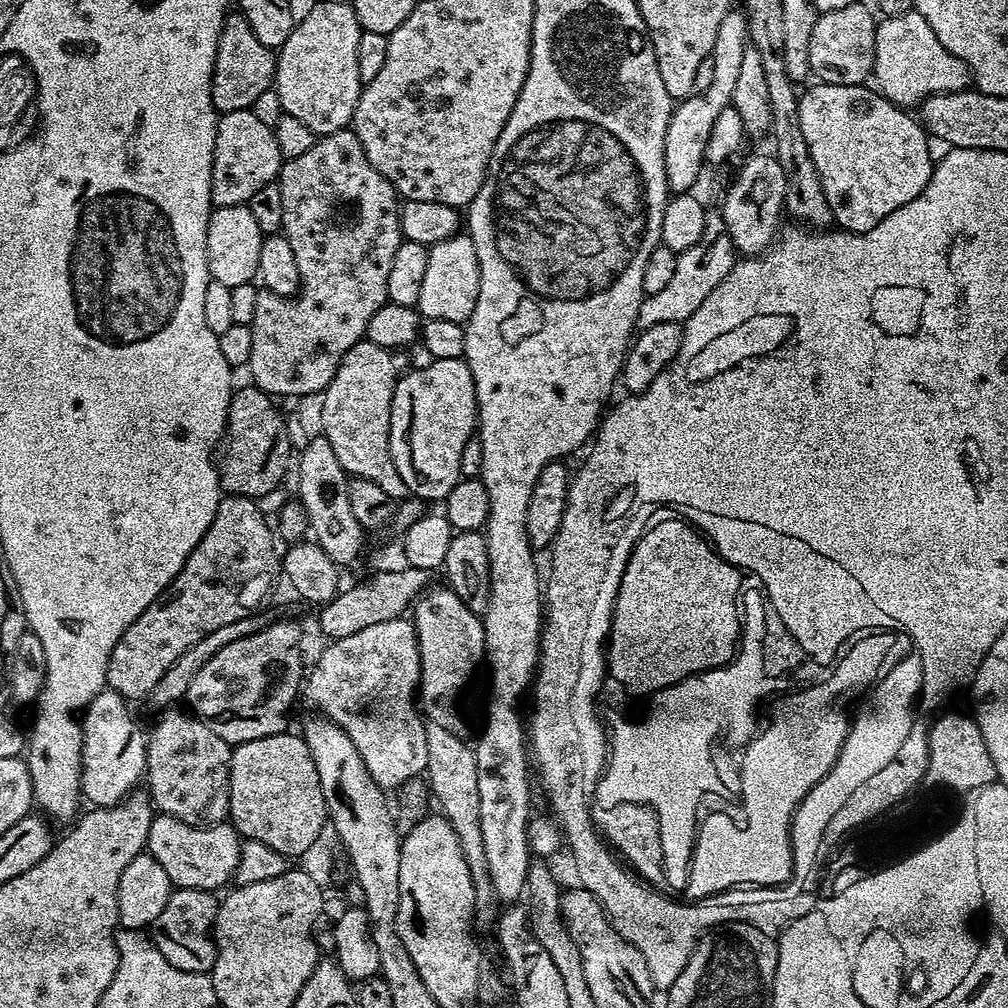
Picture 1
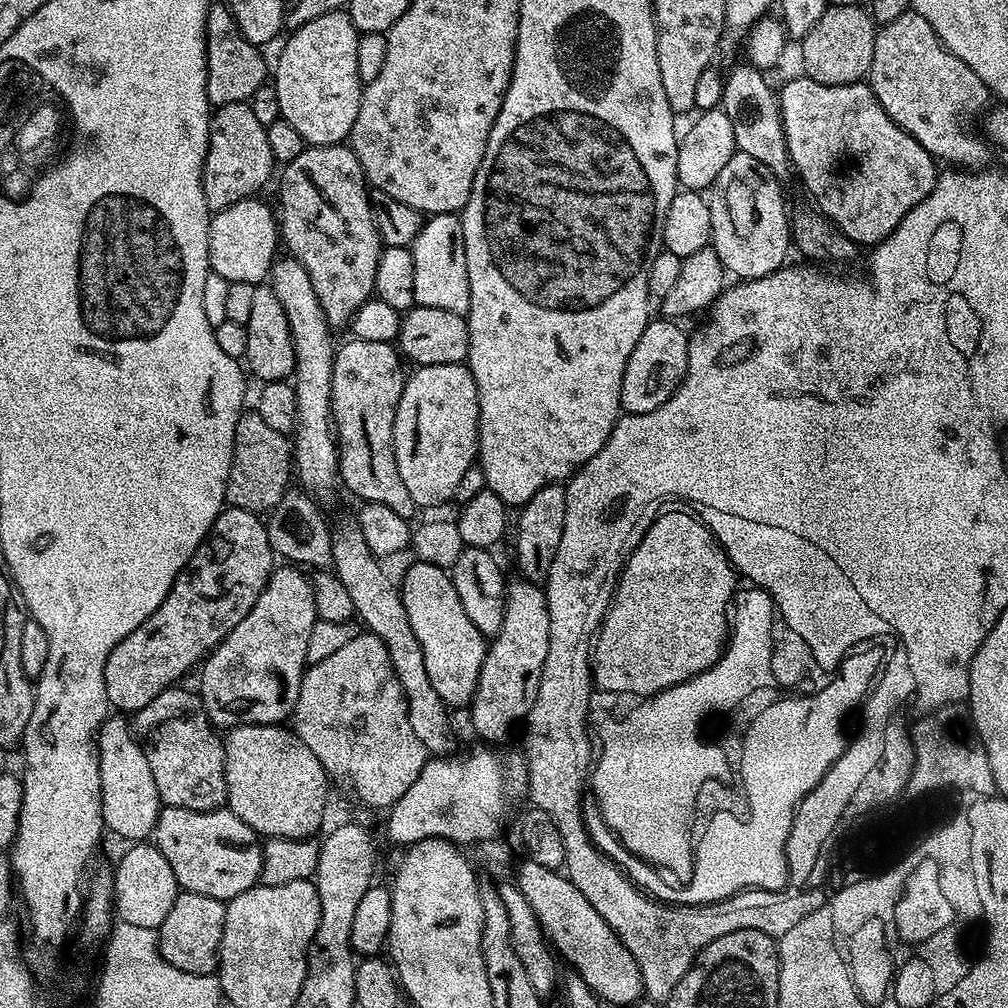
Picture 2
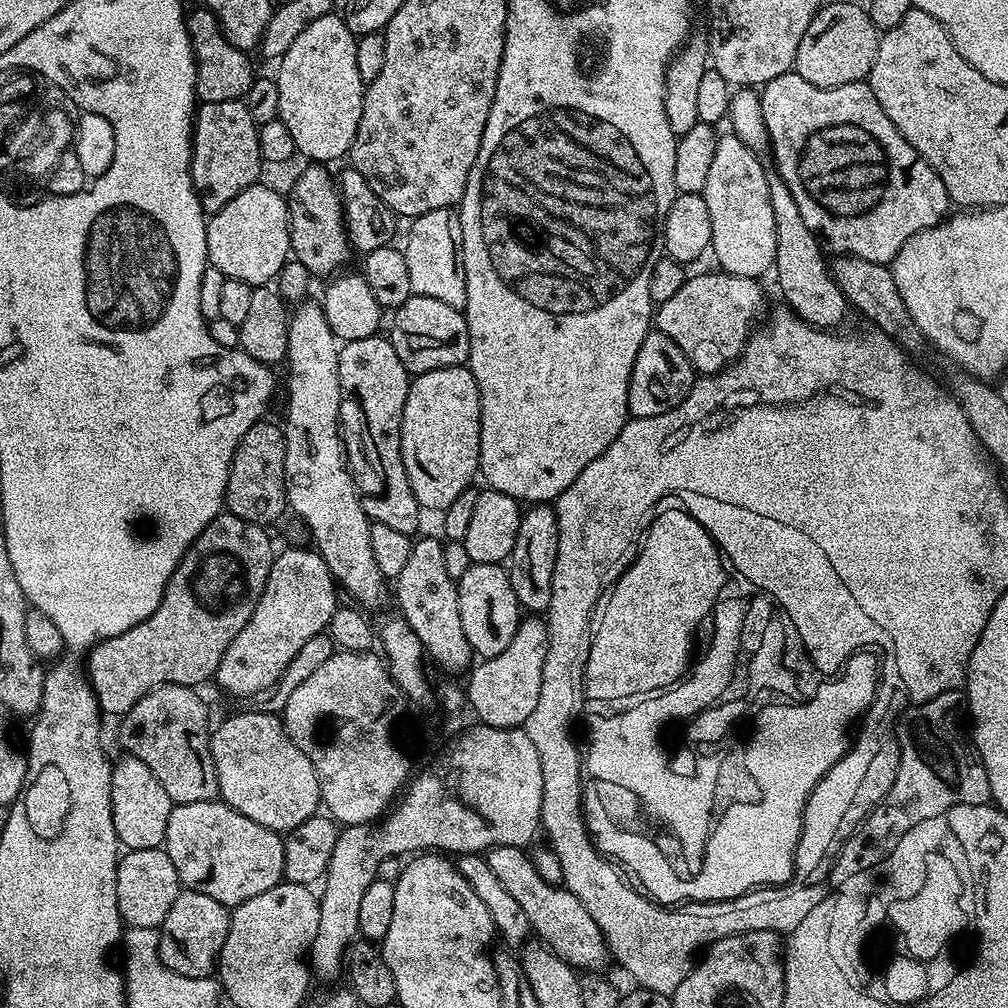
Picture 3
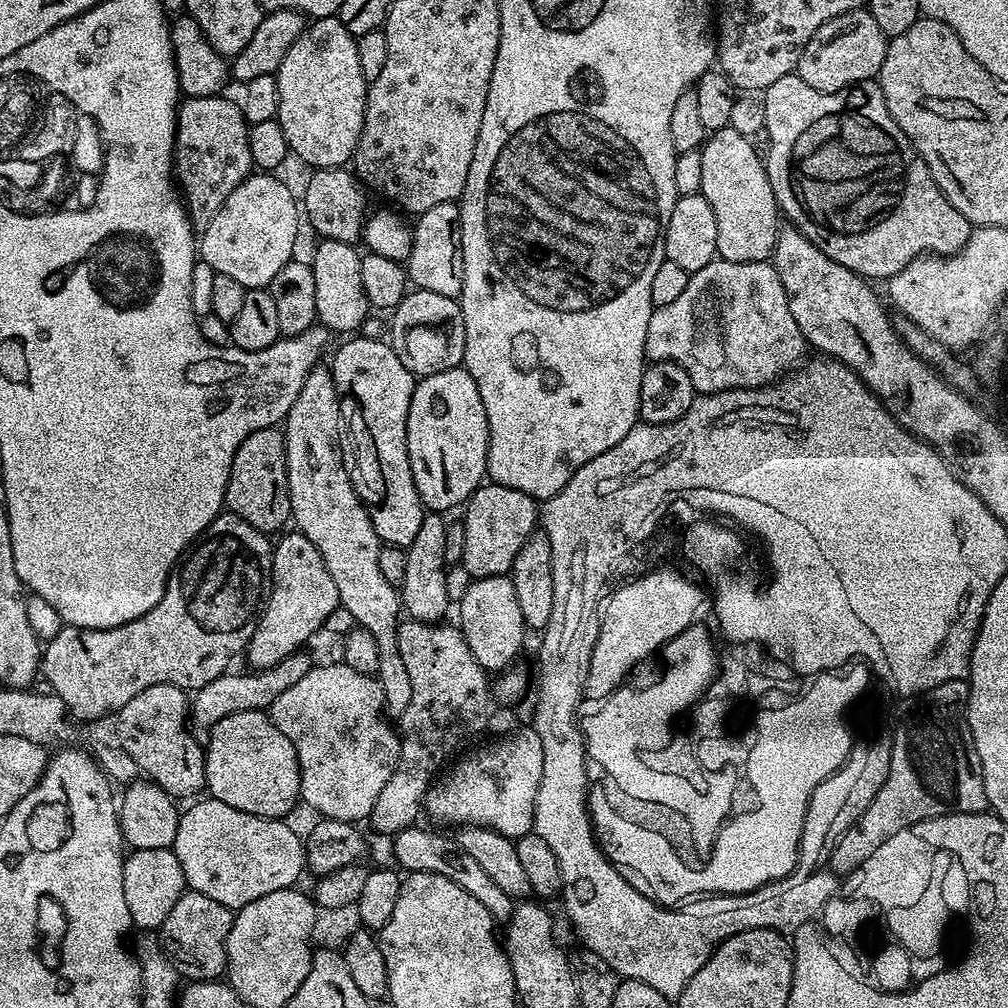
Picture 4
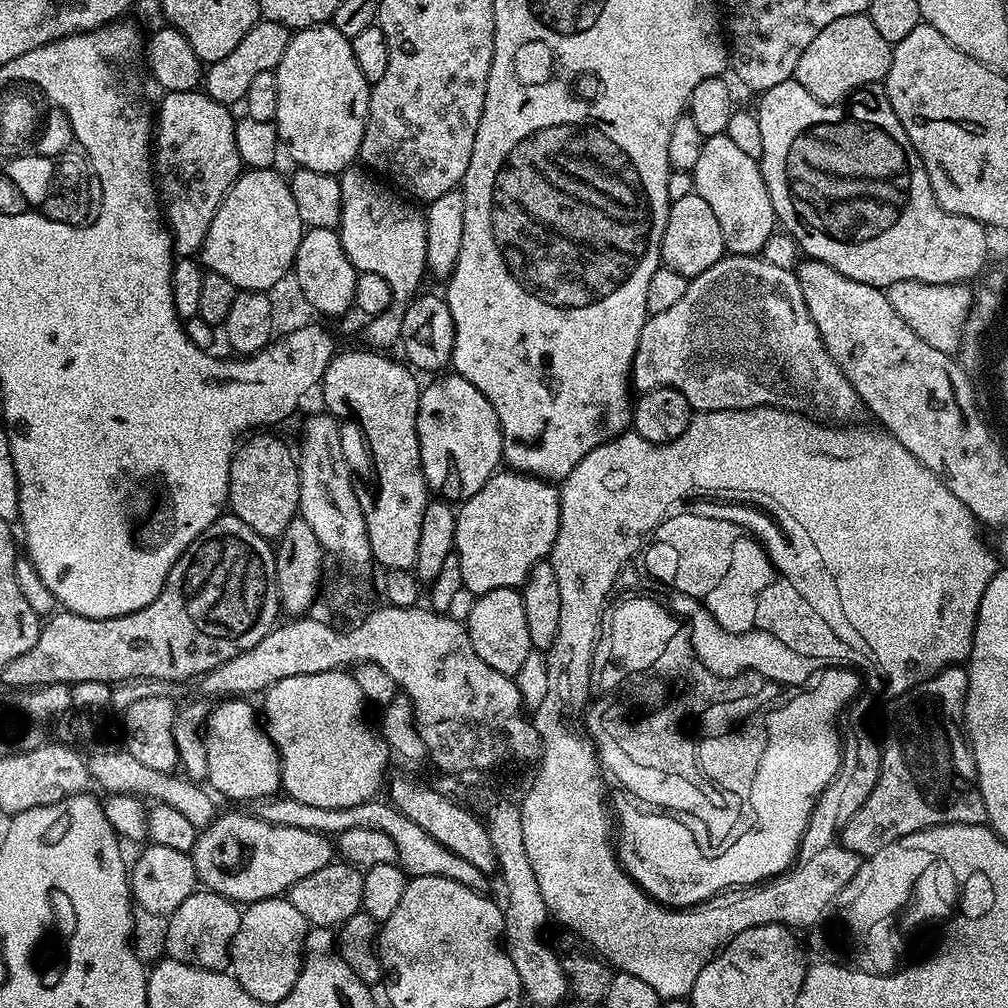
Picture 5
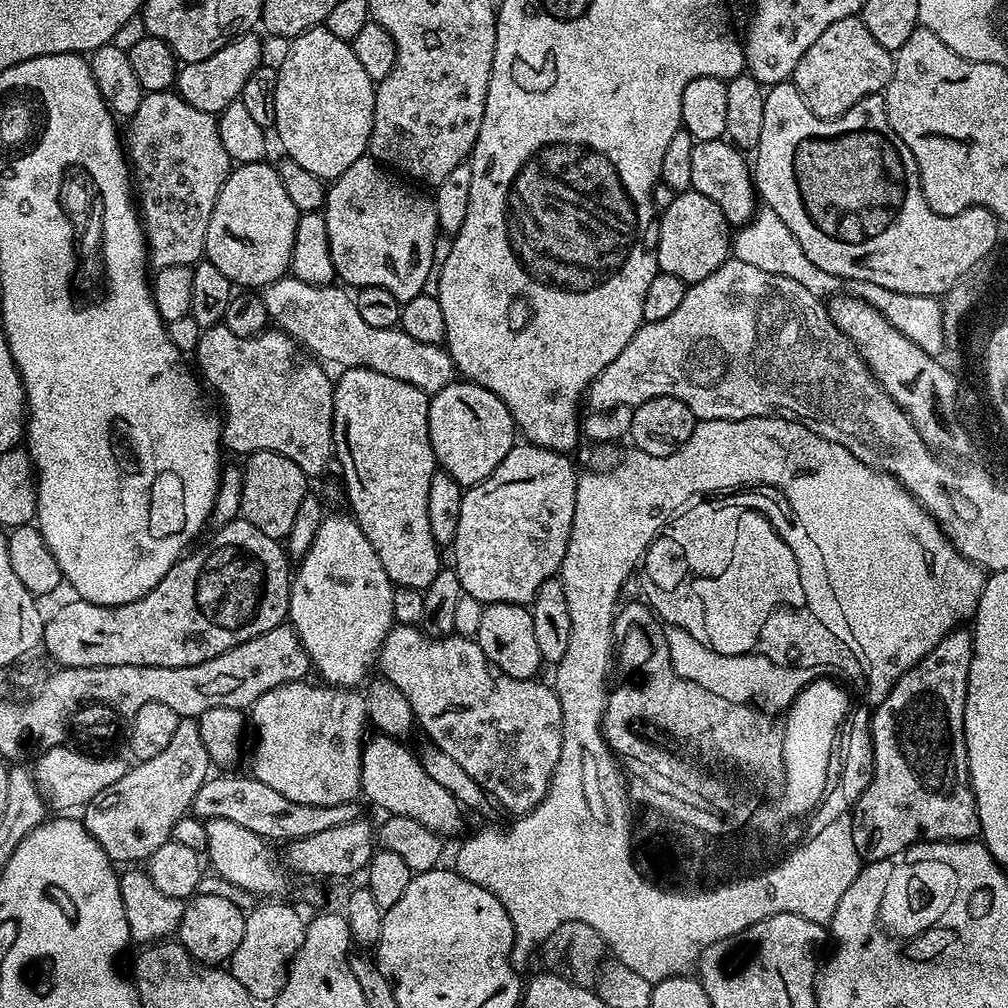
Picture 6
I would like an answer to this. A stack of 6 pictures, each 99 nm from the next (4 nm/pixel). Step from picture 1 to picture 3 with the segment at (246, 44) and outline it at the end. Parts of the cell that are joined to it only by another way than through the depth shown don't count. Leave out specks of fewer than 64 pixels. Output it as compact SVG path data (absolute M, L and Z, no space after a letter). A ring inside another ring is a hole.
M203 6L187 13L188 37L192 43L192 53L196 59L196 99L197 101L213 104L214 102L230 102L243 100L250 90L254 79L249 53L238 50L226 38L220 29L216 15Z

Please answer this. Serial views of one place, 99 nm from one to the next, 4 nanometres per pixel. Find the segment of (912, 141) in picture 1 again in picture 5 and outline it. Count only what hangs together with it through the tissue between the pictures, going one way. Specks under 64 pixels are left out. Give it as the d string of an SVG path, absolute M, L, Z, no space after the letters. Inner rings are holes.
M795 78L786 82L778 82L778 86L766 89L759 97L760 109L756 112L756 128L760 131L760 152L758 159L762 178L766 182L766 190L770 190L770 202L776 211L776 219L790 235L796 239L798 247L809 260L826 262L838 274L850 278L854 282L866 282L875 288L888 289L894 282L917 280L927 284L958 284L971 281L971 276L979 277L985 271L984 259L988 256L989 229L977 220L947 212L934 198L934 190L930 186L930 178L924 169L922 158L914 150L902 122L898 122L898 114L894 114L894 106L890 106L890 98L886 94L883 83L866 84L856 89L847 100L838 104L824 104L806 86L802 86Z

